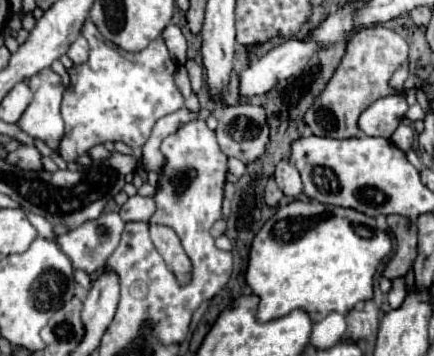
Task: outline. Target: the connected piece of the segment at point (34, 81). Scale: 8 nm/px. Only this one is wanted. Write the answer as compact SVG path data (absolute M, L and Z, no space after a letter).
M43 69L43 73L37 73L29 79L29 87L33 91L33 101L29 103L17 125L33 139L43 141L47 147L57 151L59 141L65 133L59 113L61 95L65 89L61 77L51 69Z

